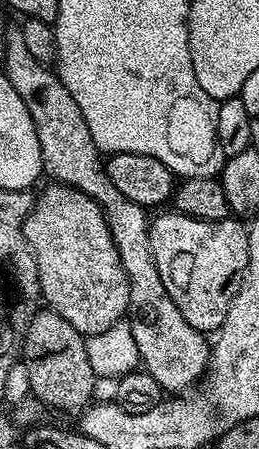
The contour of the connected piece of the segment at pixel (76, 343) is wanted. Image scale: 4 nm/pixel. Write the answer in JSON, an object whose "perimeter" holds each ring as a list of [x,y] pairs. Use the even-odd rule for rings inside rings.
{"perimeter":[[[48,307],[38,308],[25,332],[23,363],[31,375],[31,394],[42,406],[80,414],[94,400],[95,374],[85,350],[86,338]]]}

